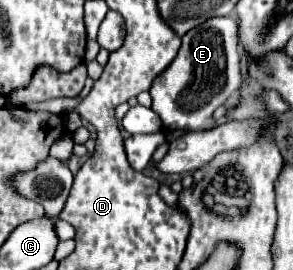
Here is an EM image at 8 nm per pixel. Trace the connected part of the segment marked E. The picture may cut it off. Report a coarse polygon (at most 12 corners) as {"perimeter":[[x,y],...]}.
{"perimeter":[[237,20],[189,30],[153,82],[165,132],[209,130],[241,86]]}

